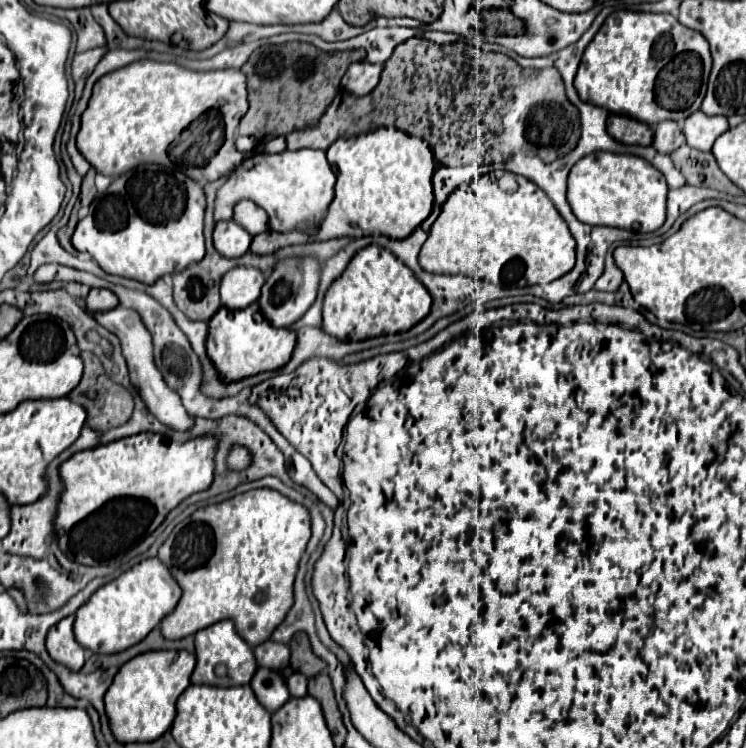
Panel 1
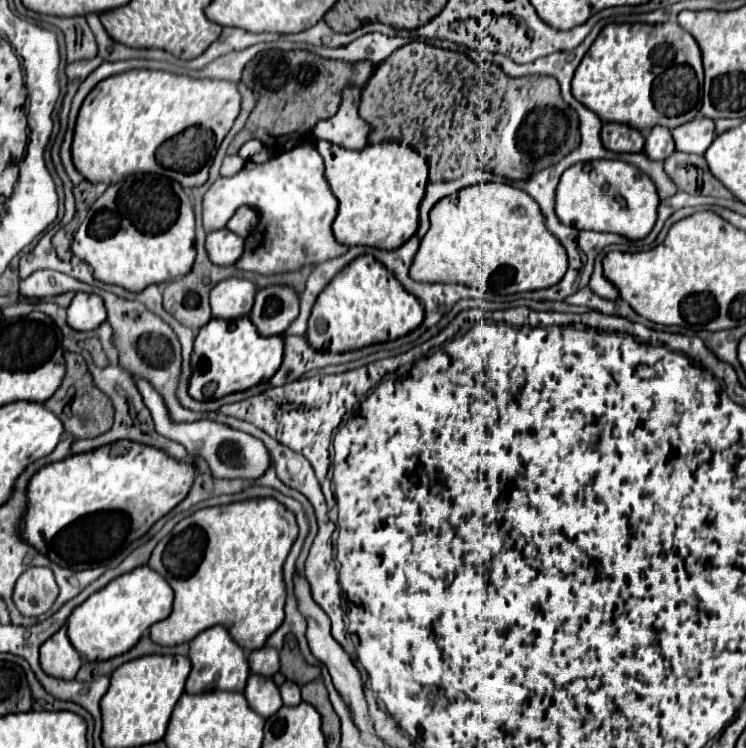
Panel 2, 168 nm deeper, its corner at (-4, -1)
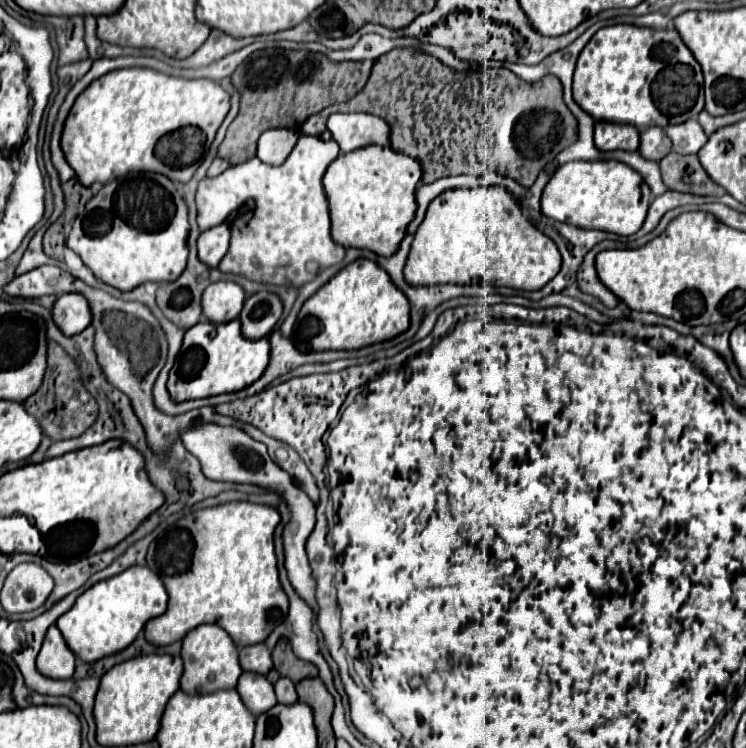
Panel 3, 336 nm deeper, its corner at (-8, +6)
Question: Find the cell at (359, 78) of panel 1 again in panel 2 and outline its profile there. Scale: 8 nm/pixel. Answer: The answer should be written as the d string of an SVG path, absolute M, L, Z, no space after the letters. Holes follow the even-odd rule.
M345 89L343 91L343 103L335 117L319 121L315 125L313 135L317 139L327 139L339 147L347 149L363 149L367 145L367 137L371 133L371 127L357 115L357 103L359 103L361 89Z

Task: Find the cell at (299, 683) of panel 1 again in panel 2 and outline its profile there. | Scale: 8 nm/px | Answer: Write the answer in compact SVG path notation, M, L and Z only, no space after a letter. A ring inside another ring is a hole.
M285 681L279 687L279 691L281 691L283 705L299 705L301 703L301 691L299 691L299 687L293 681Z

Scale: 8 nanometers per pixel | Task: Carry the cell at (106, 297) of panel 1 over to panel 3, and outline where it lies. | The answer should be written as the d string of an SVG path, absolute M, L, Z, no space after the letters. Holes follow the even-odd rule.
M63 294L53 306L53 320L63 334L75 336L91 324L91 304L83 294Z

